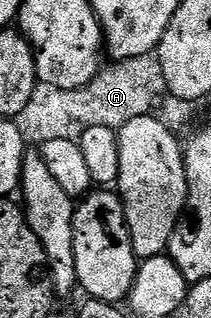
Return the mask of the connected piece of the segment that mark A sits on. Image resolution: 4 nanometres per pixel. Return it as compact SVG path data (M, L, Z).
M157 55L119 60L103 67L91 84L74 90L60 90L56 86L35 84L28 106L20 110L16 123L23 140L30 146L41 146L52 138L78 140L92 126L120 129L132 118L149 116L168 101L164 70Z

